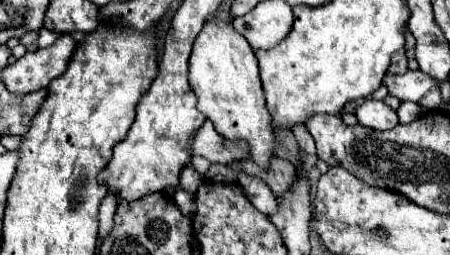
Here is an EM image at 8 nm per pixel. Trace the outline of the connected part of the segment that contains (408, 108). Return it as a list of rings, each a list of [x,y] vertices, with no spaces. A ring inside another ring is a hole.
[[[402,102],[400,108],[396,110],[396,114],[398,114],[398,122],[406,124],[406,122],[412,122],[420,116],[420,106],[414,102]]]

